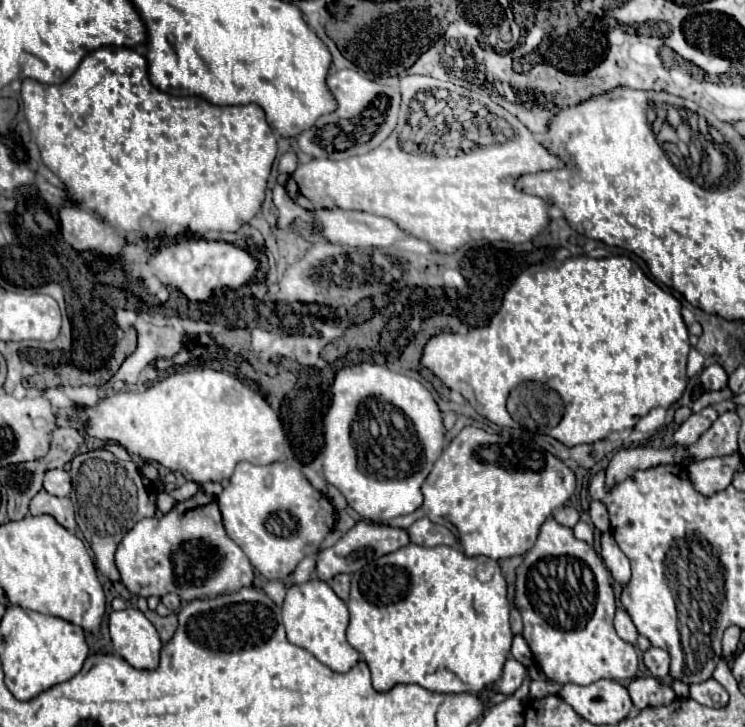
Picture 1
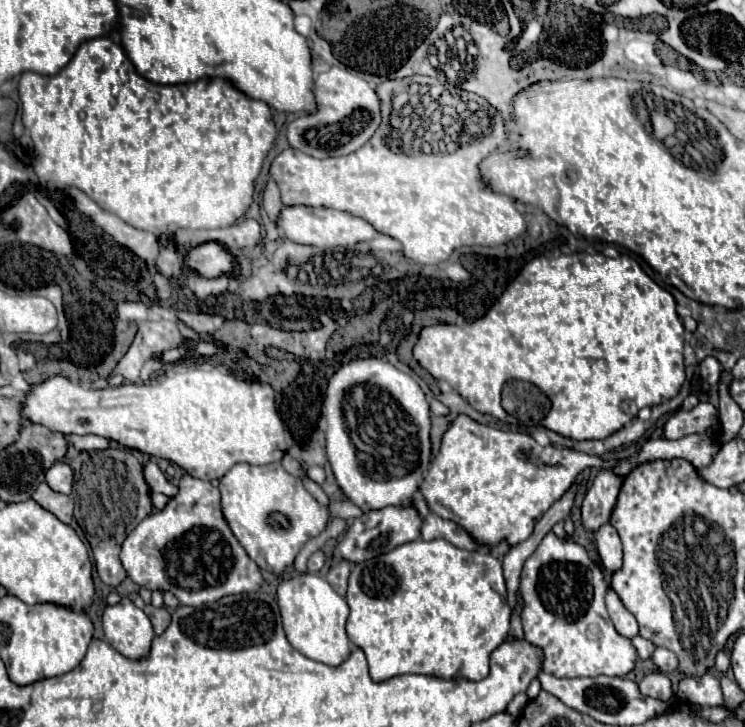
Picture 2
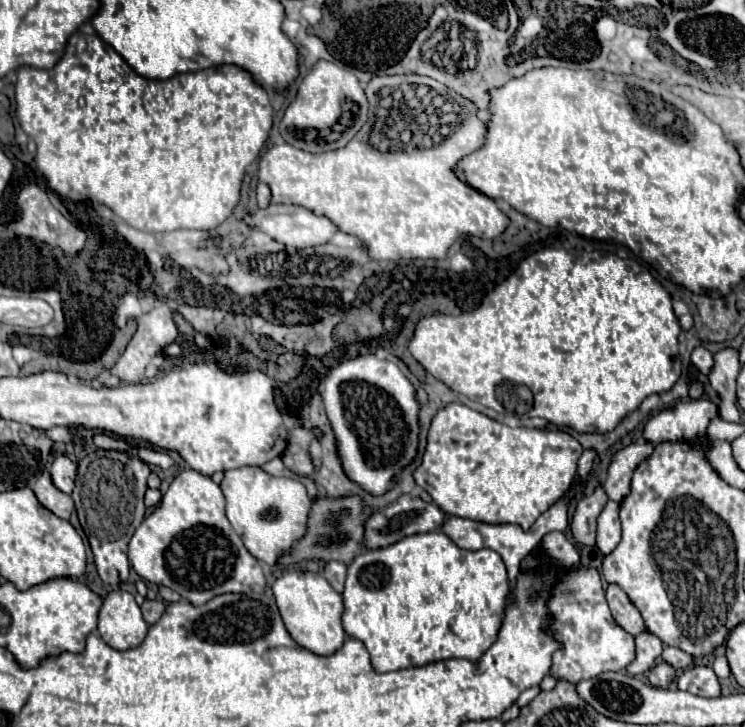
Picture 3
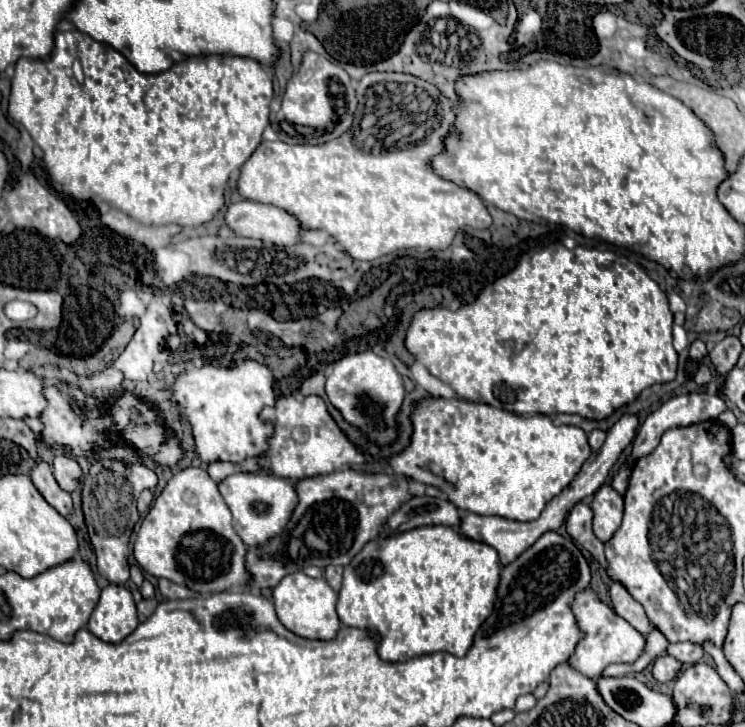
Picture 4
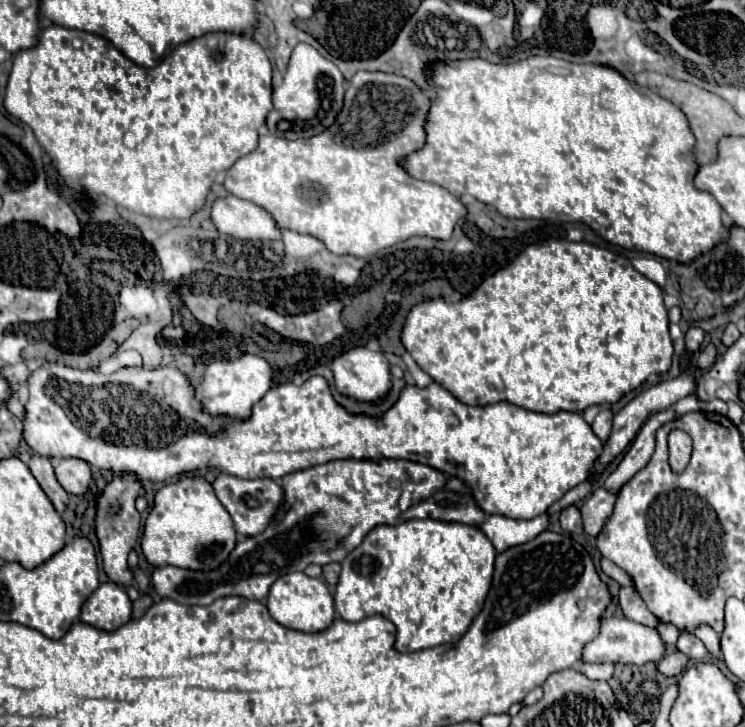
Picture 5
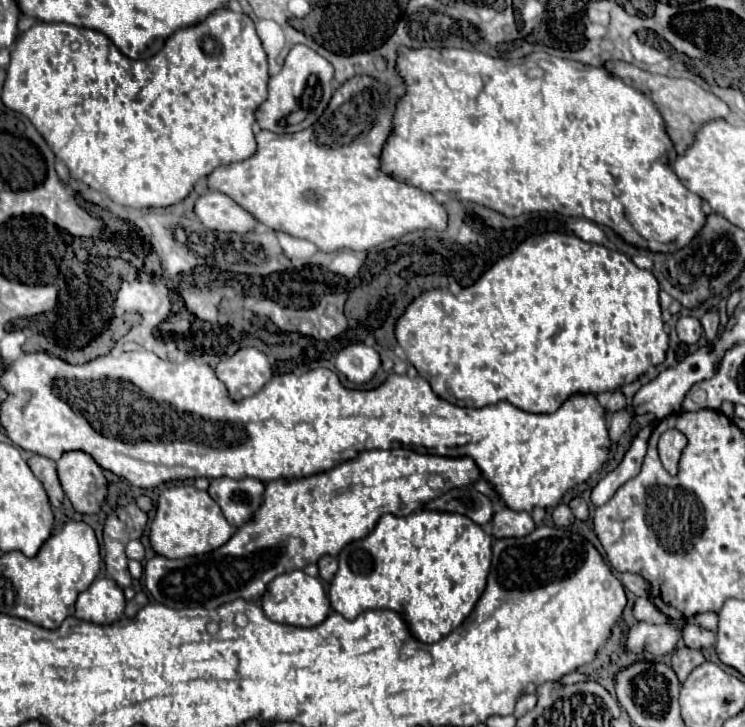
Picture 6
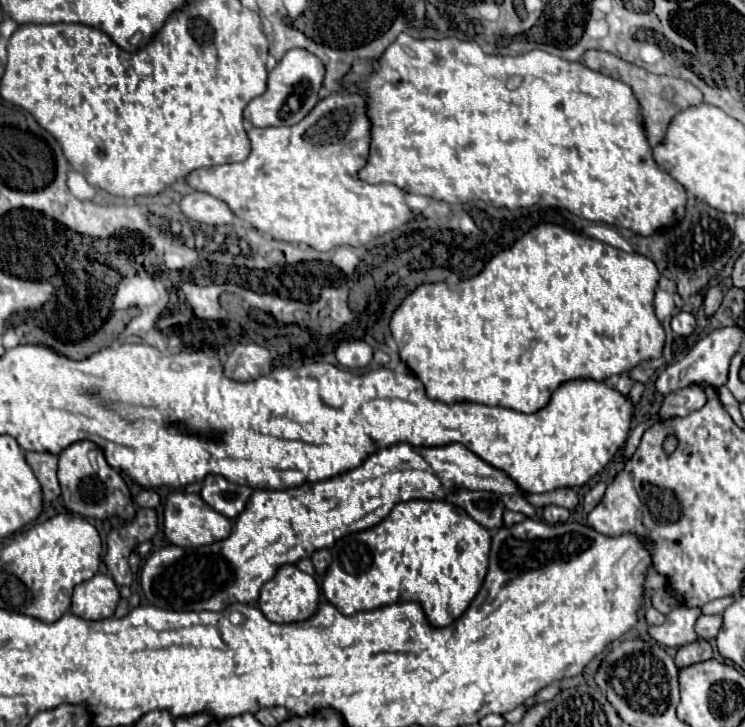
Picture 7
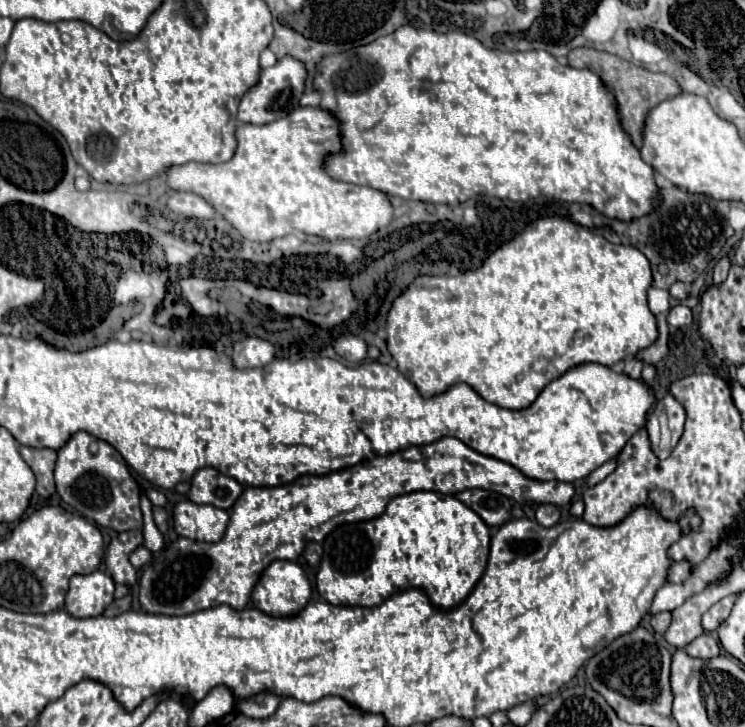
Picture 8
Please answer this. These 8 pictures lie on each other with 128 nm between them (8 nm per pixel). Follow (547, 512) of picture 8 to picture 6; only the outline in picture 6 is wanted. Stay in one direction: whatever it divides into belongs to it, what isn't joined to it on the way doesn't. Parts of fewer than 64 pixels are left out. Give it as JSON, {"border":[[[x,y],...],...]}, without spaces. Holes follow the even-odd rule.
{"border":[[[560,504],[560,506],[556,506],[556,510],[552,512],[552,520],[554,520],[556,526],[564,528],[564,526],[570,526],[576,518],[574,518],[574,514],[572,514],[572,510],[570,510],[568,504]]]}

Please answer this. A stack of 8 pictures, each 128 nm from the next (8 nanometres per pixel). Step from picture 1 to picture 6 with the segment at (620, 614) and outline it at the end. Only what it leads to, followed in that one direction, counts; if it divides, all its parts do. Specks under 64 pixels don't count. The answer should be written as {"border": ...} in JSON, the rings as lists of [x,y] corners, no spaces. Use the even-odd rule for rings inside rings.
{"border":[[[636,598],[632,614],[636,620],[648,622],[648,624],[666,624],[668,622],[668,618],[648,598]]]}

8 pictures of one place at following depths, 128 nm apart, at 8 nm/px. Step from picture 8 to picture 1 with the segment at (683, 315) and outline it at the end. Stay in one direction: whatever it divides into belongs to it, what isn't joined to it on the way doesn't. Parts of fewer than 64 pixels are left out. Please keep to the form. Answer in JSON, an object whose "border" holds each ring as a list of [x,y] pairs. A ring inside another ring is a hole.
{"border":[[[712,364],[708,368],[704,368],[704,372],[700,374],[702,386],[704,390],[712,392],[712,390],[724,390],[728,386],[728,374],[724,372],[724,368],[720,364]]]}

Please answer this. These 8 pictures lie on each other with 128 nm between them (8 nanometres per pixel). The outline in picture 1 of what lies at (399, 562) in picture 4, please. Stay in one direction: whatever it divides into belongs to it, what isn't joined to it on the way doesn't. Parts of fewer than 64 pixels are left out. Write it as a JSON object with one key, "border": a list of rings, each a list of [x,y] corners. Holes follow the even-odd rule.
{"border":[[[408,544],[392,554],[376,558],[352,574],[348,642],[360,656],[364,656],[376,692],[388,692],[396,684],[418,684],[438,694],[470,692],[482,696],[488,686],[502,678],[502,668],[512,646],[506,580],[496,568],[490,582],[480,582],[476,578],[476,566],[480,562],[492,560],[486,556],[468,558],[462,550],[450,546],[424,548]]]}

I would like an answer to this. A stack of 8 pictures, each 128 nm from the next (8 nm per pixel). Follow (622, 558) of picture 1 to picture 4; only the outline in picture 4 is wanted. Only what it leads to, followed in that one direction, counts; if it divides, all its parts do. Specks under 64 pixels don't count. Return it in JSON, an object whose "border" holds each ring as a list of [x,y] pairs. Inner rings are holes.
{"border":[[[604,484],[594,494],[590,506],[594,510],[594,534],[598,540],[608,542],[622,522],[622,512],[624,512],[622,496],[616,490],[612,490],[608,484]]]}

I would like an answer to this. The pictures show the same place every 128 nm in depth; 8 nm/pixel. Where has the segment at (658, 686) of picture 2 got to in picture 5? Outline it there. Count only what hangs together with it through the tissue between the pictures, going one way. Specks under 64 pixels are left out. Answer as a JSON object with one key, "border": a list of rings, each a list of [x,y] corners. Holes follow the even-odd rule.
{"border":[[[670,652],[666,654],[660,662],[658,662],[658,670],[664,674],[664,676],[680,676],[684,672],[688,664],[688,658],[682,654],[682,652]]]}

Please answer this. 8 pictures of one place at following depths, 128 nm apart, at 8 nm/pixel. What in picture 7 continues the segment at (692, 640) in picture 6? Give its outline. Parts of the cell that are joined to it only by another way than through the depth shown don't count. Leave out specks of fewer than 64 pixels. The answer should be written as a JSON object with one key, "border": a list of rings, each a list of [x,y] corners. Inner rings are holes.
{"border":[[[700,616],[700,618],[696,620],[694,630],[696,630],[698,638],[702,638],[702,640],[712,640],[712,638],[716,638],[720,626],[722,626],[722,616]]]}

